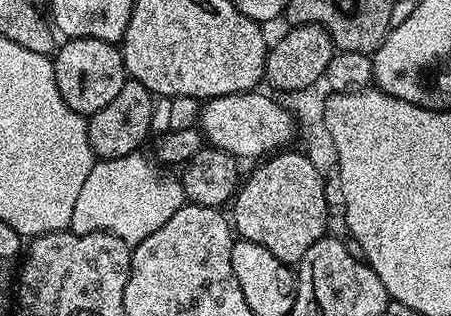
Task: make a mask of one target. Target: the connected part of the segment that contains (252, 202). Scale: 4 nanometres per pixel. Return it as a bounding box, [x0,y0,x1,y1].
[231,152,329,264]

